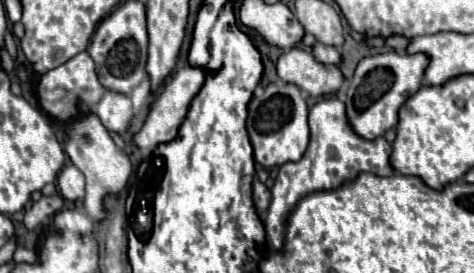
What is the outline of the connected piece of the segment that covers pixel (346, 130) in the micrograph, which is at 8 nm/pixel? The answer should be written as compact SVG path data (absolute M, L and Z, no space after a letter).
M323 98L309 110L309 128L311 128L311 140L301 160L287 162L279 168L279 174L275 178L275 186L271 188L271 206L269 216L265 220L267 238L271 242L271 248L279 250L283 244L283 232L285 232L285 220L287 214L293 210L293 206L315 190L331 190L339 188L343 182L353 180L361 172L371 172L377 176L391 176L393 168L389 166L389 154L391 144L385 138L377 140L363 140L359 138L347 124L345 118L345 104L339 98Z

